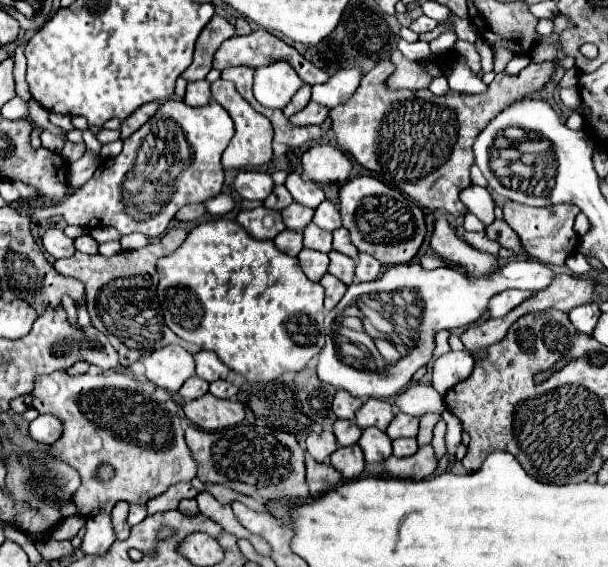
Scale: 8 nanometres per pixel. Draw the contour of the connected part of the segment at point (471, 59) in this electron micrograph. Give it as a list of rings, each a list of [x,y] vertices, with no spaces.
[[[459,40],[459,42],[455,42],[455,50],[451,50],[451,56],[453,56],[453,52],[455,52],[455,56],[461,56],[461,58],[465,60],[465,64],[467,64],[475,74],[481,71],[481,56],[479,56],[479,52],[477,52],[474,43]]]

